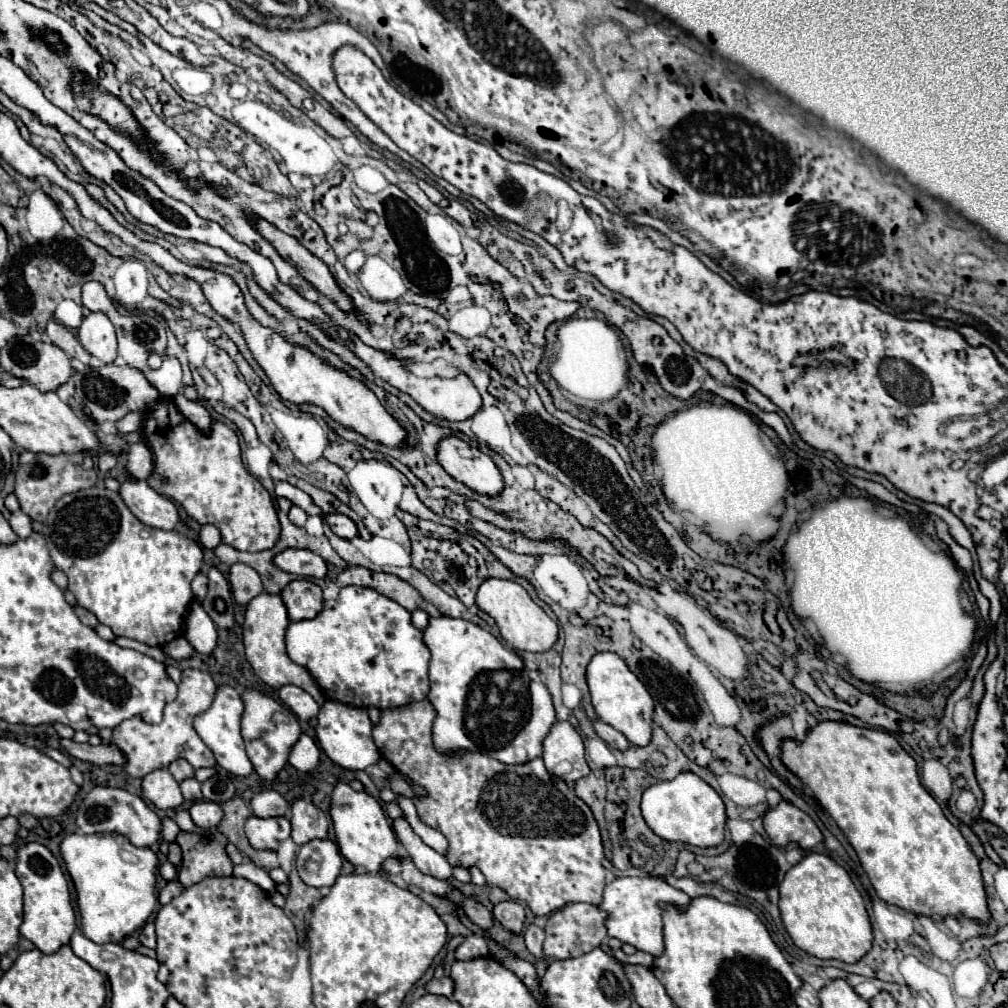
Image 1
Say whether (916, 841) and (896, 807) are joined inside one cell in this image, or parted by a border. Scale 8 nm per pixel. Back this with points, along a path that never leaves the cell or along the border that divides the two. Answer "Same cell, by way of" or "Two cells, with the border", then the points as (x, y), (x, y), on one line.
Same cell, by way of (901, 824)

